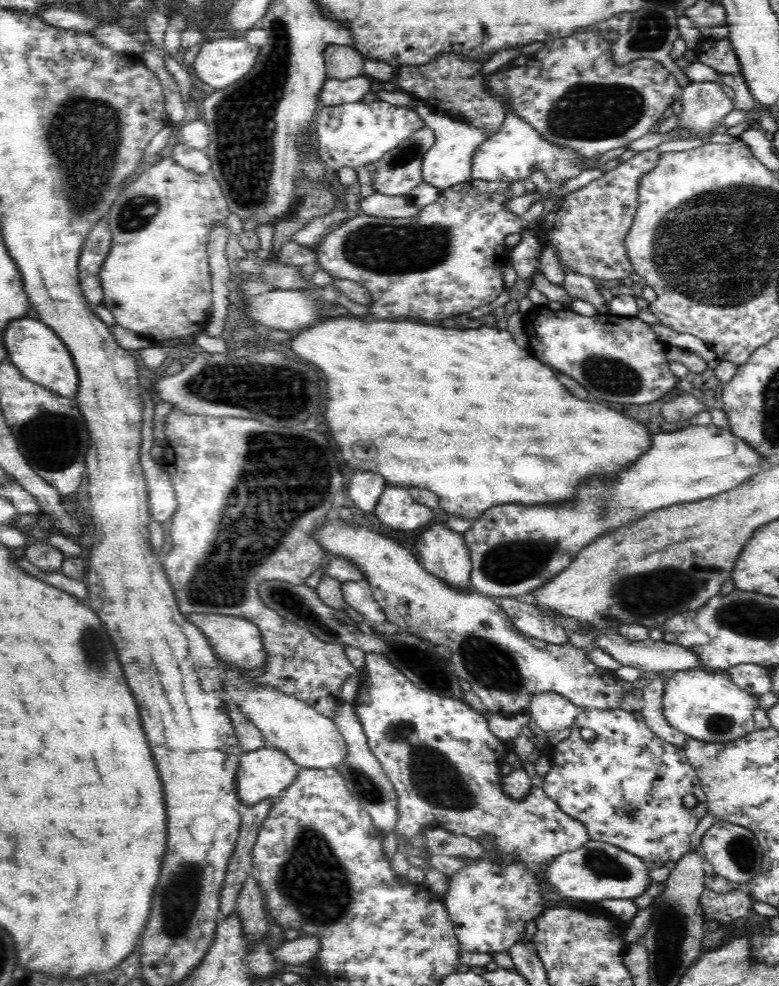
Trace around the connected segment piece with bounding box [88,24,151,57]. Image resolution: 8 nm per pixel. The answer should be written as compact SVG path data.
M106 24L101 28L90 30L88 34L95 40L98 40L103 46L119 54L138 57L144 54L151 45L147 32L128 34L126 28L112 24Z

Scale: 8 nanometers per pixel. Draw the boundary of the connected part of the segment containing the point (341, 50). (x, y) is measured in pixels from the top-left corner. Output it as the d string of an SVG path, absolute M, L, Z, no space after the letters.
M329 46L324 50L323 61L328 78L349 80L365 74L365 60L350 46Z

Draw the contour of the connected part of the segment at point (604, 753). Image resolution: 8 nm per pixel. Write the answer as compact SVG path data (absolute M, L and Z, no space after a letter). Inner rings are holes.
M586 709L583 713L578 715L576 722L571 727L571 733L568 738L562 739L556 746L553 746L548 752L551 759L552 768L543 777L542 788L548 795L548 798L555 800L559 807L572 818L578 819L587 828L589 838L592 840L601 840L607 842L612 846L617 846L634 856L638 856L645 861L661 862L680 860L690 849L690 836L694 834L698 821L703 816L709 813L707 809L707 798L702 785L700 784L697 772L694 766L691 766L685 755L684 749L670 744L666 739L660 738L654 731L650 730L650 727L646 724L641 711L628 712L626 710L598 710L598 709ZM582 728L590 728L597 733L597 737L593 741L586 741L582 739L580 730ZM686 794L692 794L697 798L698 804L693 808L686 808L684 806L684 796Z

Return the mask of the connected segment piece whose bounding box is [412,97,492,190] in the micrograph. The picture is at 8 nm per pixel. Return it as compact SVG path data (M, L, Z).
M414 99L414 110L419 117L434 129L436 141L434 147L426 152L422 158L422 178L423 181L432 184L432 186L442 190L449 186L454 186L471 179L472 174L472 156L476 155L477 149L491 138L490 133L484 129L474 127L468 123L462 123L450 116L434 109L428 108L426 103Z

